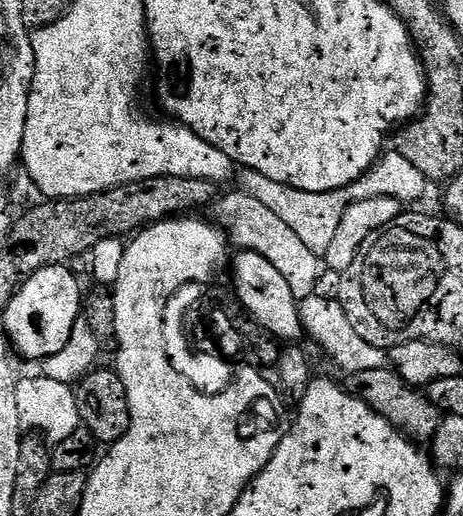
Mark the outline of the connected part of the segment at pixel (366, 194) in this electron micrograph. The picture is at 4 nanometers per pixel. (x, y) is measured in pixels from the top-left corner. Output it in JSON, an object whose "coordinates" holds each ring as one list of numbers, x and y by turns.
{"coordinates":[[393,149,380,154,373,166,357,181,336,191,309,193,293,189,248,167,238,172,238,179,238,190,249,193,249,197,255,198,260,205,265,205,277,217,281,217,281,221,285,221,285,225,289,225,289,229,293,229,293,233,297,233,297,237,301,237,301,241,305,241,305,245,309,245,309,249,313,249,313,253,320,257,326,256,333,236,337,233,337,225,341,225,341,217,345,217,345,209,349,209,353,201,369,201,371,197,393,197,399,204,407,205,417,202,426,193,427,187,429,188,427,178]]}

